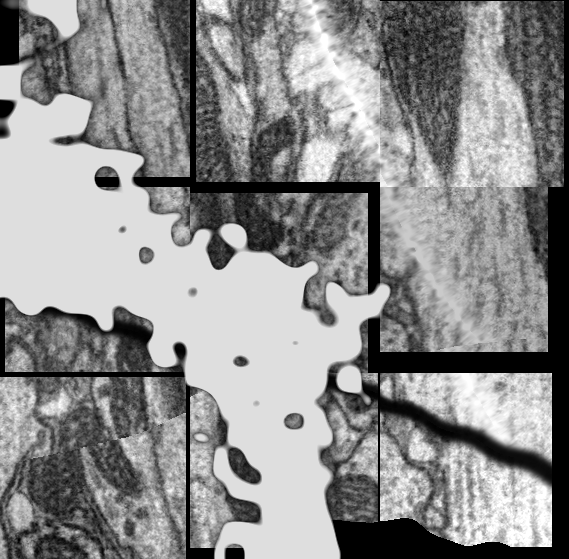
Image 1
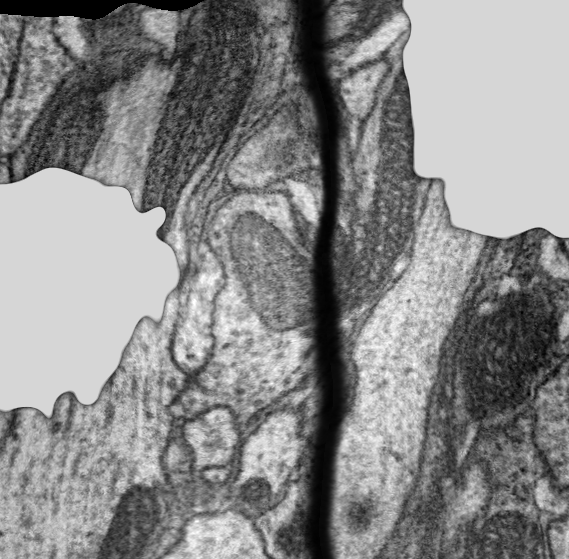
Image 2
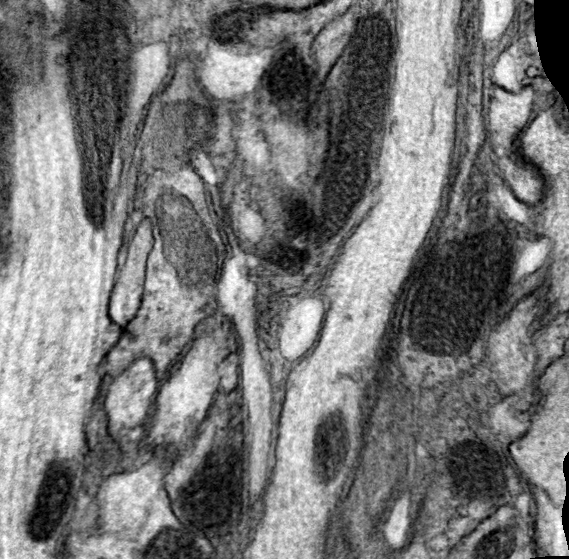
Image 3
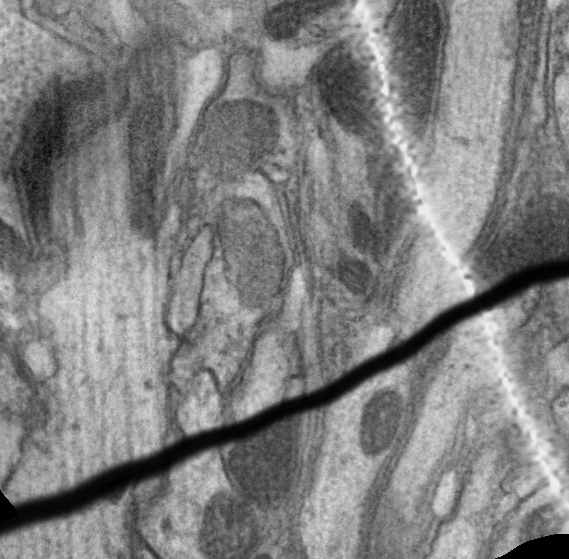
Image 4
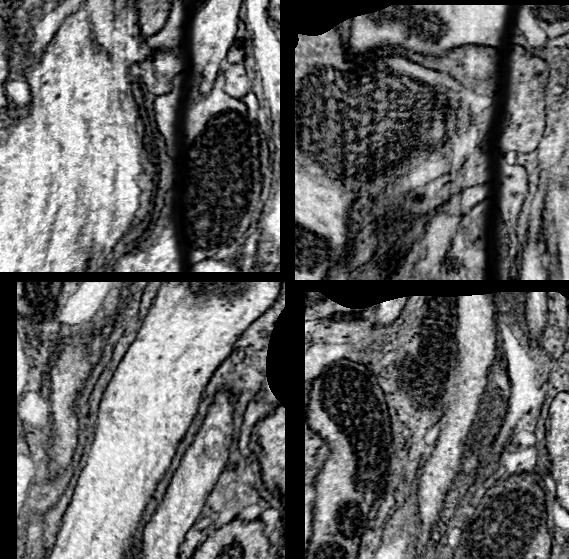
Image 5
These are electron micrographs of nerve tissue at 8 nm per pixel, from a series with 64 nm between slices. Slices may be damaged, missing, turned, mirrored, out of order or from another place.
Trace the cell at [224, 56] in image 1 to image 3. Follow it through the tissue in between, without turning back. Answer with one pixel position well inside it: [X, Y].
[331, 41]

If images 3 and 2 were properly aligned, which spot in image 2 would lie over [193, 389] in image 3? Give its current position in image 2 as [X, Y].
[285, 441]

